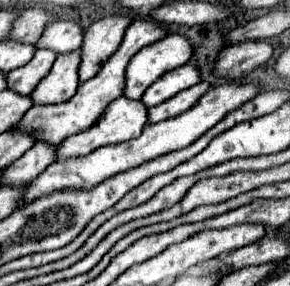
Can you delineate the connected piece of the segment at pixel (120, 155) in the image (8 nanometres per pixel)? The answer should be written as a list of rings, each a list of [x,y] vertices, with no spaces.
[[[224,83],[224,85],[218,85],[218,87],[210,89],[210,91],[206,91],[200,97],[200,101],[194,107],[190,107],[190,111],[180,113],[174,119],[166,119],[166,121],[160,121],[160,123],[154,123],[154,125],[146,125],[142,135],[136,137],[136,139],[130,139],[130,141],[120,143],[120,145],[108,145],[108,147],[96,149],[94,153],[90,153],[86,157],[74,157],[74,159],[64,159],[64,161],[50,163],[46,167],[46,171],[40,173],[26,187],[26,191],[24,191],[24,195],[22,195],[20,203],[18,203],[18,209],[22,209],[28,203],[40,199],[42,195],[50,195],[50,193],[56,193],[56,191],[94,189],[96,185],[100,185],[102,181],[106,181],[108,177],[112,177],[116,173],[134,169],[134,167],[138,167],[142,163],[146,163],[146,161],[152,161],[152,159],[160,157],[160,155],[184,149],[192,141],[196,141],[200,135],[204,135],[210,127],[214,127],[220,119],[224,119],[230,111],[238,109],[238,105],[242,105],[242,103],[250,101],[252,97],[256,97],[256,93],[258,93],[256,85],[246,85],[246,83]]]

